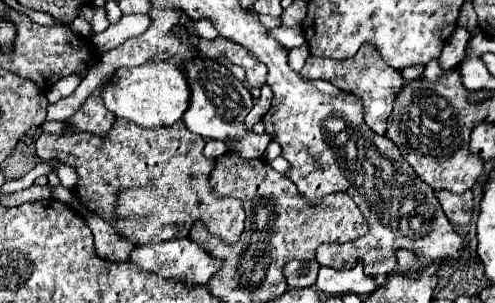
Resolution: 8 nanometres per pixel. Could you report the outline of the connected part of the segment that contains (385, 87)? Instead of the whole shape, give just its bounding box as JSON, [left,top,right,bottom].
[301,44,405,136]

